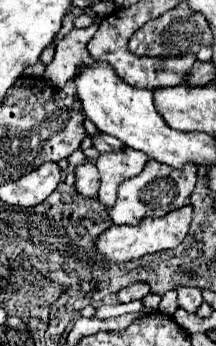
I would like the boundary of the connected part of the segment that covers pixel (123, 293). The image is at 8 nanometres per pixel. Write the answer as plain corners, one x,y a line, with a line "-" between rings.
136,282
136,284
128,286
128,288
122,288
122,290
118,292
118,300
120,300
120,302
140,300
140,298
144,298
146,294
148,294
148,284
144,284
144,282

